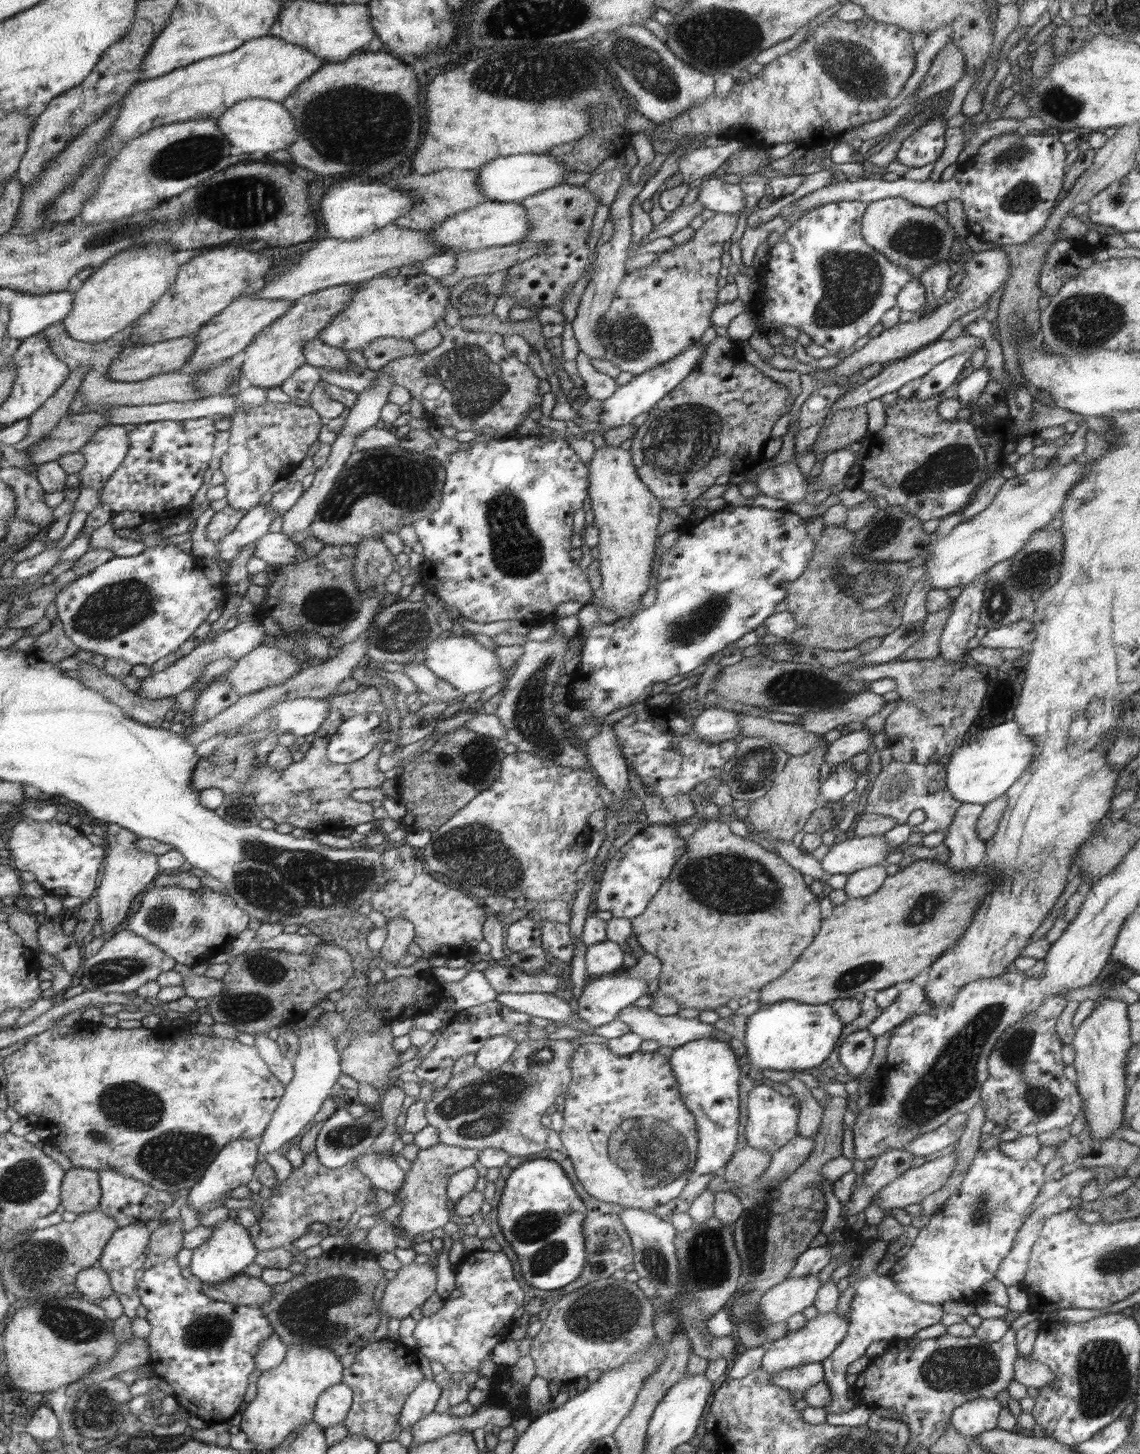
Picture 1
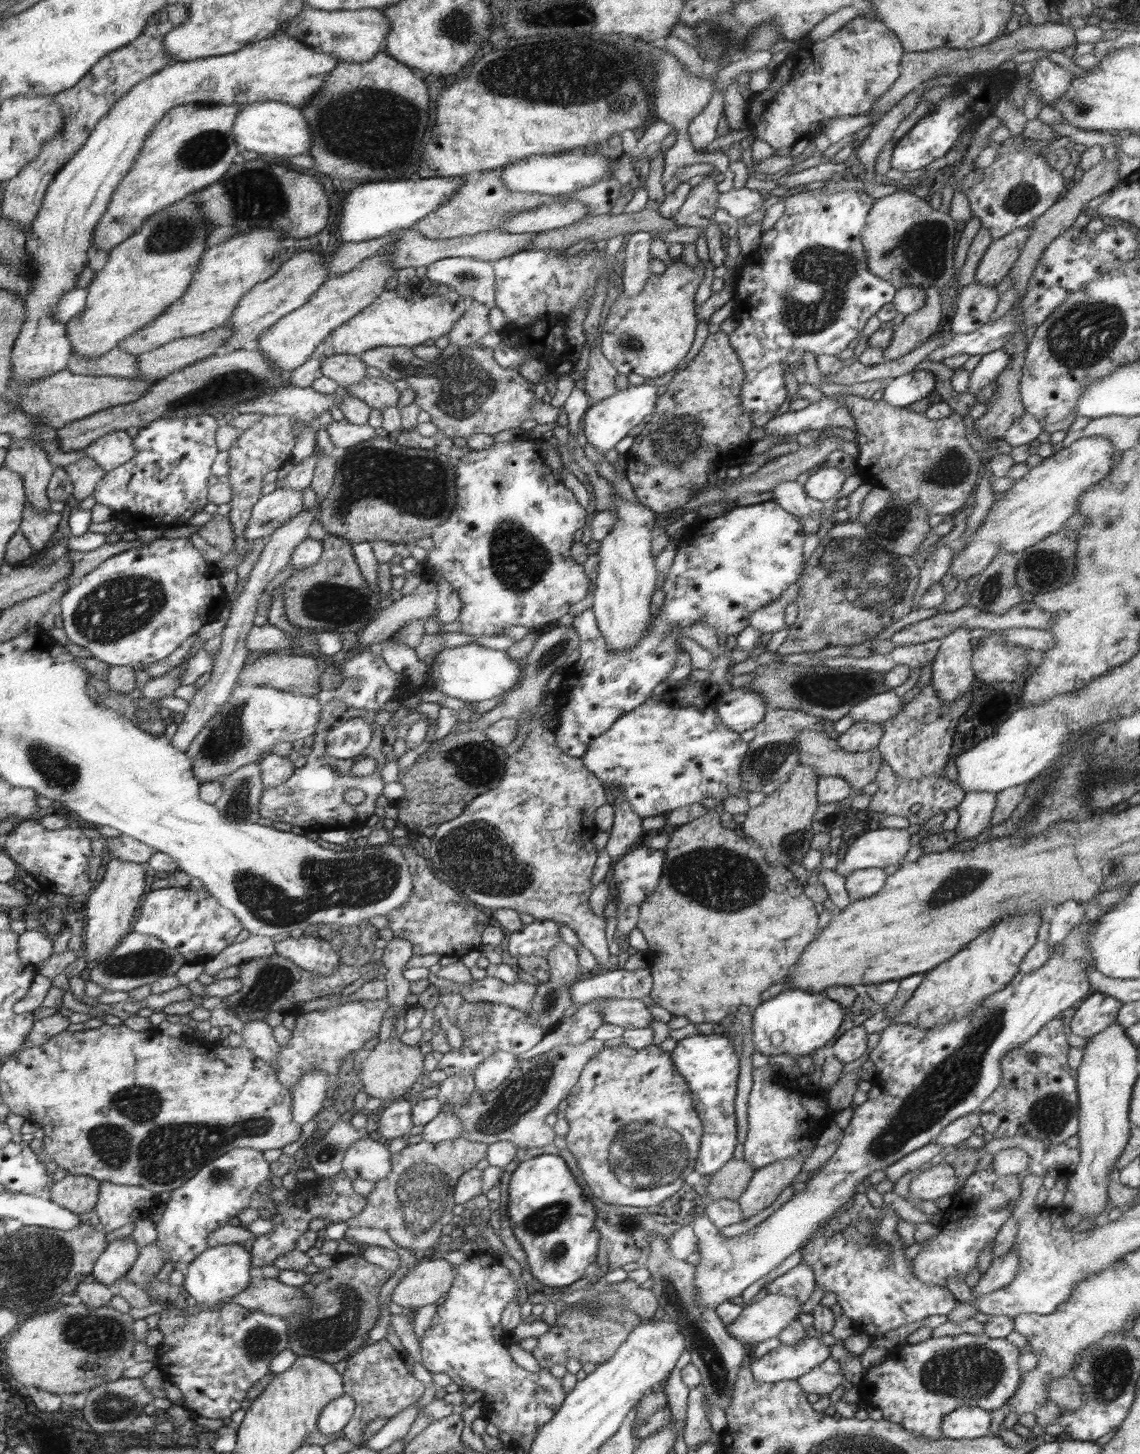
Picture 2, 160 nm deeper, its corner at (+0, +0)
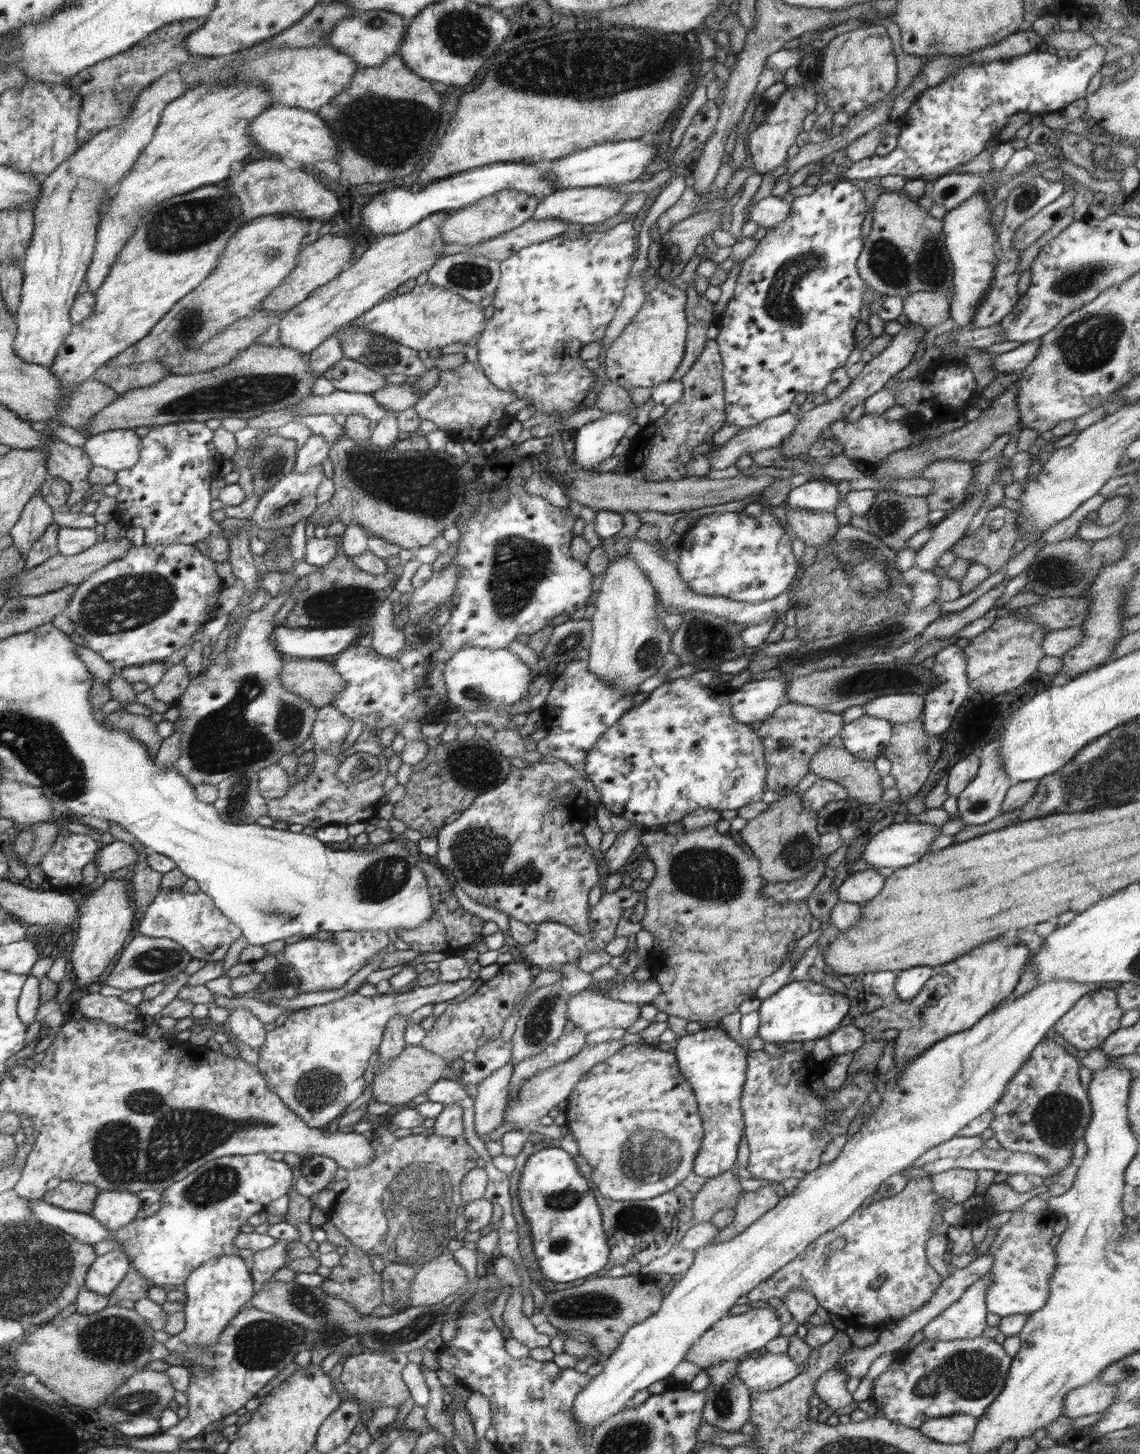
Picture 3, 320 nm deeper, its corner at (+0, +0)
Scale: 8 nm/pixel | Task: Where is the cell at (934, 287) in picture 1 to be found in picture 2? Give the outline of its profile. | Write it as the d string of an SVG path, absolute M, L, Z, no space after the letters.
M926 288L926 304L905 316L903 322L894 328L889 345L883 350L886 361L902 358L923 342L940 332L942 302L940 288Z

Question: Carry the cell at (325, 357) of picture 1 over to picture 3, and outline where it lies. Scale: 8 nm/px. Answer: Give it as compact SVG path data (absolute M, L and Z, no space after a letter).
M351 358L339 360L322 374L336 389L344 392L371 395L387 385L385 375Z

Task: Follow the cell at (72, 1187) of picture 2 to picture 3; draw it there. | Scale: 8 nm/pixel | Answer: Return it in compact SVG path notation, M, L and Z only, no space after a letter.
M66 1180L54 1189L47 1190L41 1199L56 1208L90 1215L99 1194L100 1189L94 1184Z

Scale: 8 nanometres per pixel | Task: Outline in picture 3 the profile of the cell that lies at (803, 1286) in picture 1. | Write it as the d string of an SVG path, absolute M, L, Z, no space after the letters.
M759 1307L742 1314L729 1314L714 1323L707 1332L702 1333L702 1336L699 1336L684 1359L693 1362L695 1366L704 1371L709 1366L716 1366L729 1359L742 1358L754 1350L764 1350L771 1340L780 1336L782 1325L776 1311L772 1311L772 1309Z

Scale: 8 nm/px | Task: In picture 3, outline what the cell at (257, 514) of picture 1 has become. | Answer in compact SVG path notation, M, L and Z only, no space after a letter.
M322 465L314 466L306 474L296 474L290 472L286 474L266 495L262 496L258 507L254 509L254 516L250 517L253 526L264 530L274 530L288 526L294 526L303 518L310 517L314 514L317 505L317 492L321 487L322 481L325 480L325 474Z

